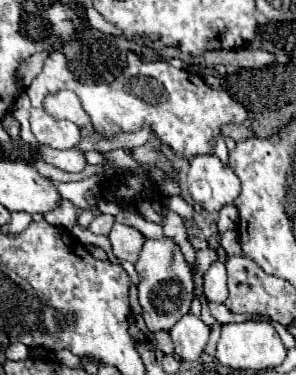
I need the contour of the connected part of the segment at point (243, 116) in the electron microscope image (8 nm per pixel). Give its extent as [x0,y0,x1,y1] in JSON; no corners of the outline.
[28,53,248,159]

